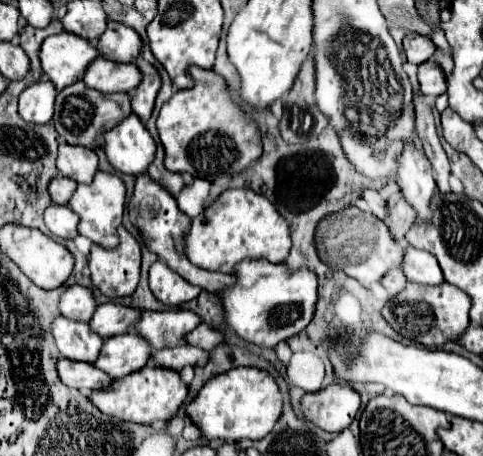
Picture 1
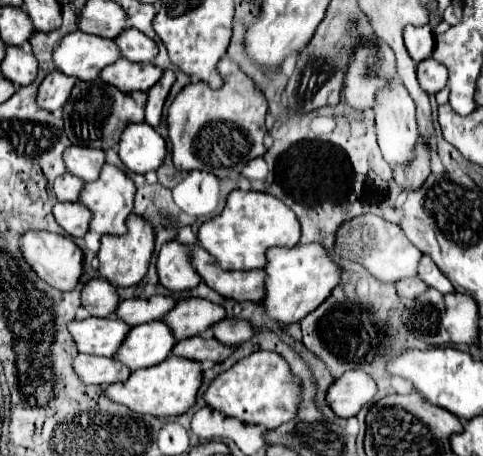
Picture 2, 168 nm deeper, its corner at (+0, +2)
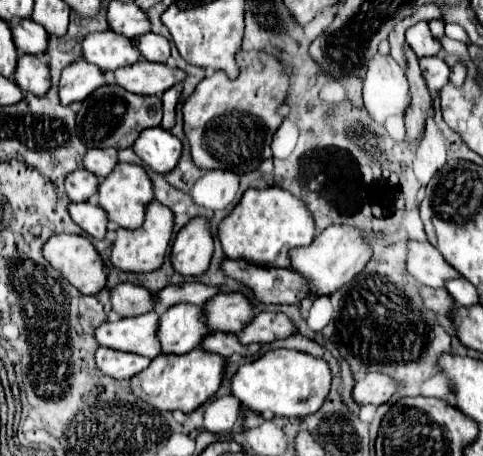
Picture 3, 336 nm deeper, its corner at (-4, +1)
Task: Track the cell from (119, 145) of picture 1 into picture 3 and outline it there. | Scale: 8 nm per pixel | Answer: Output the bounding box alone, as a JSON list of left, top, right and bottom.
[133,126,183,174]

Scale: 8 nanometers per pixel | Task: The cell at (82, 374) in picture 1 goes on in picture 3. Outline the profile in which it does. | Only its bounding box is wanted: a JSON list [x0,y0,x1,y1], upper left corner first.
[95,348,151,380]

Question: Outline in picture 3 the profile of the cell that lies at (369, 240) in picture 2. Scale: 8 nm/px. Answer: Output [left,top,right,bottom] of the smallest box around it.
[407,242,459,288]

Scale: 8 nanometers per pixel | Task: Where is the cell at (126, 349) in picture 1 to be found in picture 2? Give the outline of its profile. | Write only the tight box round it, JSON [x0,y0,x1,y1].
[117,319,177,371]

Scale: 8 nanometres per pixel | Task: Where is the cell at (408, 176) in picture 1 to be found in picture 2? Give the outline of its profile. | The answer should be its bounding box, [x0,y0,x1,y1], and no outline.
[375,81,419,165]

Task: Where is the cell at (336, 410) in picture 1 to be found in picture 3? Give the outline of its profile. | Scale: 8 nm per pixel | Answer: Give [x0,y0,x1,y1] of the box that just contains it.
[351,372,399,406]

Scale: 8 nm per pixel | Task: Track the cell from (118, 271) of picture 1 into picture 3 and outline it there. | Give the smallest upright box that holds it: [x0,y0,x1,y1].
[111,202,173,274]

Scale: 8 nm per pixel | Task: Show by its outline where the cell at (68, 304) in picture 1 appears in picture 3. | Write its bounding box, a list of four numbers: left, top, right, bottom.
[109,284,155,316]

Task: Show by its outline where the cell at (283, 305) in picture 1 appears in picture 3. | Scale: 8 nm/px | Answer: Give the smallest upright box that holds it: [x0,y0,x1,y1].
[289,224,371,296]

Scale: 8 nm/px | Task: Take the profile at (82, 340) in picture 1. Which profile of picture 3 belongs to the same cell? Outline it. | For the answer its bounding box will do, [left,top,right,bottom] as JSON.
[93,310,159,358]

